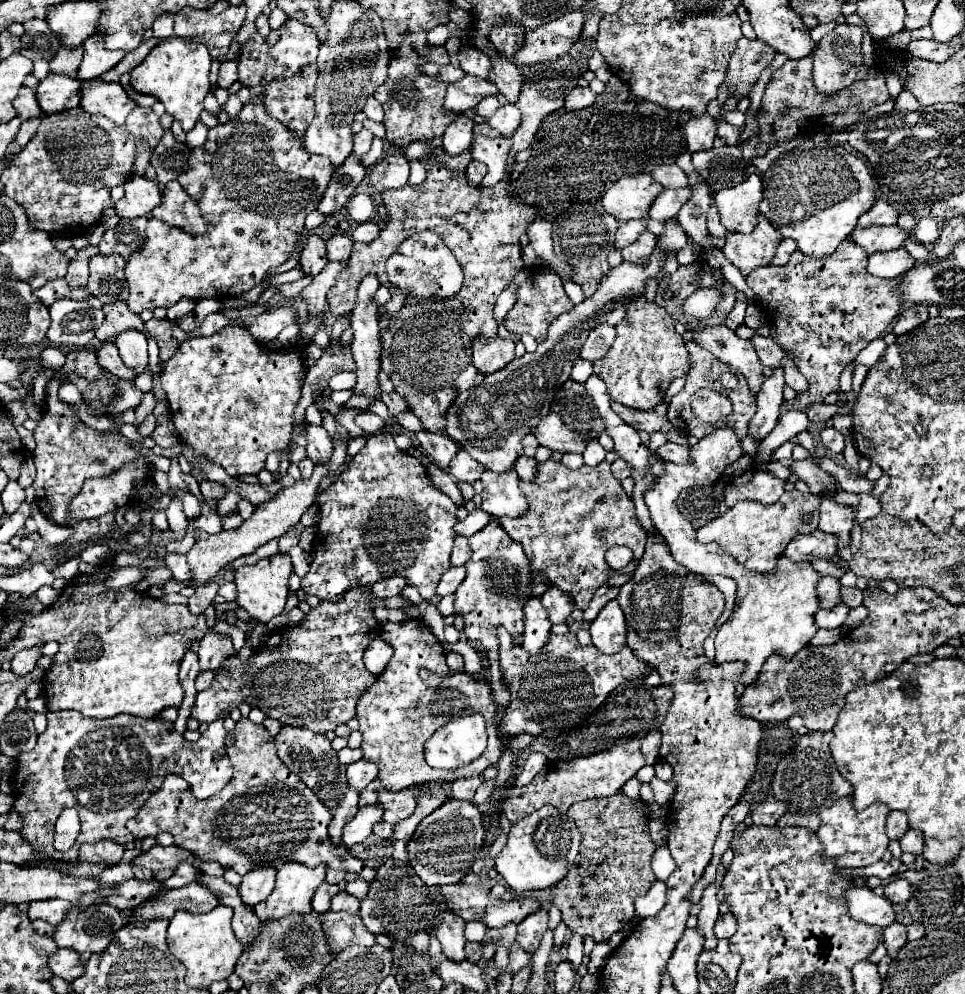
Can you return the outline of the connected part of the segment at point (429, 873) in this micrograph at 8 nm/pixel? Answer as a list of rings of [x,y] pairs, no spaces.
[[[450,799],[418,823],[418,829],[414,831],[414,837],[408,845],[408,859],[416,875],[426,885],[452,885],[460,883],[460,879],[470,871],[474,861],[480,859],[482,845],[484,827],[478,807],[470,801]]]

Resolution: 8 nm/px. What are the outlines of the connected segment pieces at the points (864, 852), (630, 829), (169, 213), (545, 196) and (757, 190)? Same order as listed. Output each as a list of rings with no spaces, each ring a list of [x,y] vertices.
[[[852,797],[838,799],[832,807],[820,813],[822,825],[818,829],[818,837],[824,845],[824,857],[836,859],[838,867],[868,867],[882,859],[890,839],[886,835],[886,817],[890,809],[886,805],[870,805],[870,809],[856,811],[852,805]]]
[[[622,791],[602,799],[574,803],[568,809],[568,817],[578,825],[582,845],[568,877],[552,887],[552,903],[562,911],[562,921],[572,933],[580,937],[588,935],[596,943],[608,941],[610,935],[632,919],[632,897],[644,895],[648,883],[656,879],[650,867],[656,845],[650,841],[648,817]]]
[[[170,181],[164,185],[162,205],[154,209],[154,217],[168,225],[182,227],[192,235],[206,233],[206,223],[198,211],[198,205],[188,197],[178,181]]]
[[[612,75],[606,83],[606,91],[594,105],[578,111],[562,107],[548,115],[538,129],[536,141],[532,143],[532,157],[526,163],[514,165],[516,169],[512,169],[512,175],[508,179],[512,197],[532,205],[538,211],[538,217],[552,221],[552,225],[556,227],[552,233],[554,253],[558,253],[558,257],[562,257],[564,261],[570,261],[574,269],[572,281],[582,287],[586,297],[592,297],[594,289],[598,289],[598,277],[610,271],[606,257],[614,249],[614,235],[620,227],[620,223],[602,209],[602,193],[606,193],[606,189],[610,189],[610,185],[614,185],[614,181],[624,175],[650,173],[658,165],[674,163],[682,153],[686,153],[686,137],[680,131],[684,129],[688,119],[688,111],[662,109],[660,105],[634,97],[626,81]]]
[[[756,174],[746,177],[732,189],[716,193],[714,203],[720,211],[722,225],[732,233],[752,233],[758,223],[758,205],[762,201],[762,181]]]

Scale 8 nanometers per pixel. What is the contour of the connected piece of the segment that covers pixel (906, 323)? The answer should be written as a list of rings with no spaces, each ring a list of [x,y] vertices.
[[[910,305],[908,309],[904,309],[898,319],[894,321],[894,335],[904,335],[908,331],[912,331],[914,327],[922,325],[930,315],[928,315],[930,305]]]

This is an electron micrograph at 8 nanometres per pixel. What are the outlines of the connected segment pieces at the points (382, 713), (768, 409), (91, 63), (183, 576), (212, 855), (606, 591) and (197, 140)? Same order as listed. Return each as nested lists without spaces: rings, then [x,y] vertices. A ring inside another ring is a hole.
[[[420,621],[406,623],[384,623],[380,631],[394,647],[394,655],[386,669],[376,677],[374,685],[362,693],[356,705],[356,717],[360,721],[362,733],[362,751],[364,759],[378,765],[378,779],[388,791],[402,791],[412,785],[422,785],[428,781],[456,781],[462,777],[482,775],[488,765],[494,765],[502,755],[502,741],[496,735],[492,719],[496,715],[496,703],[490,697],[490,687],[486,681],[478,681],[472,675],[462,672],[442,679],[442,683],[432,691],[422,679],[420,669],[438,673],[440,677],[449,675],[449,668],[444,659],[444,649],[432,631]],[[480,713],[486,719],[488,729],[488,747],[472,763],[458,769],[432,769],[424,759],[424,743],[436,733],[438,727],[446,725],[456,715]]]
[[[774,369],[774,375],[766,377],[766,381],[756,397],[758,411],[748,425],[748,435],[754,437],[756,441],[764,439],[778,423],[780,405],[784,401],[782,389],[784,389],[784,373],[782,373],[782,369]]]
[[[92,35],[84,41],[84,59],[78,71],[78,79],[96,79],[118,65],[118,61],[124,57],[122,51],[108,51],[102,39],[102,35]]]
[[[168,553],[164,557],[166,561],[166,567],[172,571],[172,577],[178,579],[178,581],[188,581],[192,579],[192,571],[190,571],[190,565],[186,561],[186,555],[178,555],[178,553]]]
[[[240,719],[236,727],[226,735],[225,749],[234,767],[234,777],[222,791],[218,791],[214,797],[206,801],[198,801],[182,777],[166,775],[162,789],[158,789],[158,793],[154,793],[150,801],[146,801],[146,805],[136,813],[136,817],[128,821],[130,833],[136,839],[146,839],[156,837],[162,831],[168,831],[172,833],[174,843],[178,847],[196,853],[202,861],[220,861],[226,869],[234,869],[240,875],[262,865],[280,869],[286,861],[298,861],[312,869],[324,863],[330,869],[356,873],[366,883],[372,883],[376,879],[376,869],[364,865],[360,859],[350,855],[350,851],[344,845],[332,845],[328,837],[328,825],[332,817],[330,809],[302,783],[302,779],[296,773],[292,773],[282,763],[282,759],[276,753],[274,737],[262,725],[254,725],[250,719]]]
[[[602,585],[602,587],[594,593],[594,597],[592,597],[592,601],[590,601],[588,609],[584,611],[584,619],[586,619],[586,621],[594,621],[594,617],[598,617],[598,613],[604,609],[604,605],[606,605],[608,601],[616,599],[616,597],[618,597],[618,593],[620,593],[620,589],[618,589],[618,587]]]
[[[196,125],[188,135],[186,135],[186,145],[188,147],[192,147],[192,149],[196,149],[196,147],[200,147],[204,141],[206,141],[206,133],[208,133],[208,129],[204,127],[204,125]]]

